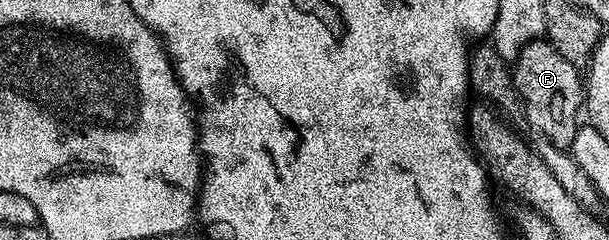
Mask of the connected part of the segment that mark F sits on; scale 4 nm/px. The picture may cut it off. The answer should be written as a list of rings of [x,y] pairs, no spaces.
[[[536,40],[521,48],[513,63],[513,77],[521,110],[527,113],[527,122],[540,134],[538,137],[570,151],[573,136],[577,136],[581,125],[579,114],[581,118],[585,106],[585,82],[580,67],[561,56],[548,40]]]

